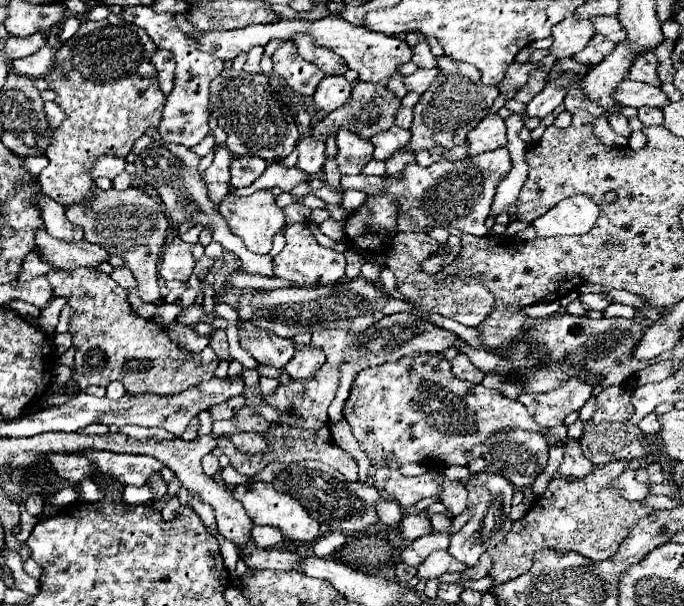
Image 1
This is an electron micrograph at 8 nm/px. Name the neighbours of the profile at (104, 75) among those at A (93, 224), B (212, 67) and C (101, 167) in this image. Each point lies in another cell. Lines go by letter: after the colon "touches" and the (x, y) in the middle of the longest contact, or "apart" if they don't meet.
A: touches (83, 202)
B: touches (137, 26)
C: touches (95, 161)

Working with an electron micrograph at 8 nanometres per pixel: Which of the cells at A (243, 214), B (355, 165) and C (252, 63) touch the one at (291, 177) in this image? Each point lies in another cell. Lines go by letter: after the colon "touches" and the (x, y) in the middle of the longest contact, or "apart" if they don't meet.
A: touches (249, 195)
B: apart
C: apart

